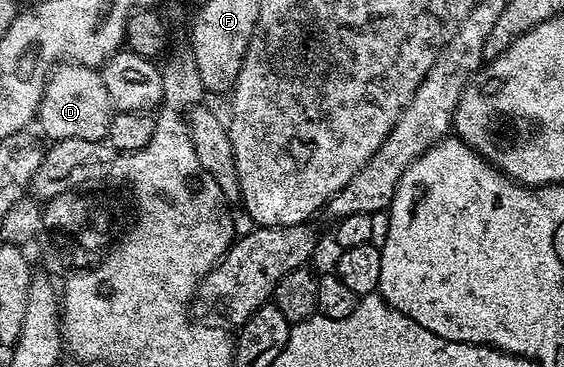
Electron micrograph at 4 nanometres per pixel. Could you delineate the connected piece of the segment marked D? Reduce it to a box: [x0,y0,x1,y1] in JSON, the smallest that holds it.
[36,61,115,141]

